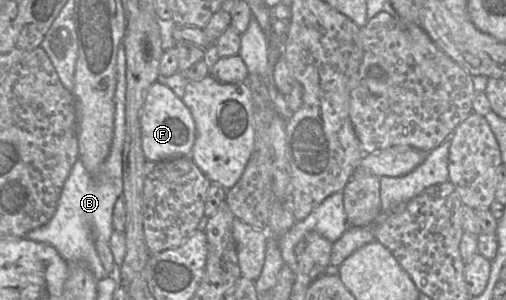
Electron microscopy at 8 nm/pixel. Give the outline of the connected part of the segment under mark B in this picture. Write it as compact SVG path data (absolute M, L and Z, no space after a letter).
M120 43L116 61L116 87L114 92L114 131L110 152L95 175L90 175L83 163L77 159L67 176L57 201L52 218L43 226L29 231L28 239L53 246L66 261L85 263L100 280L107 276L101 258L97 253L96 239L109 242L113 232L113 207L123 193L122 154L125 136L125 102L126 102L126 55Z

